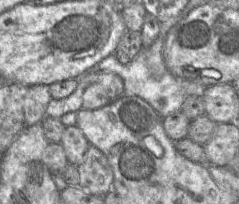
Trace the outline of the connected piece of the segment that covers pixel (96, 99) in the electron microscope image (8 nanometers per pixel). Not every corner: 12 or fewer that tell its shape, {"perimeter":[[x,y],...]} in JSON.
{"perimeter":[[96,71],[82,109],[95,110],[124,93],[122,78]]}

